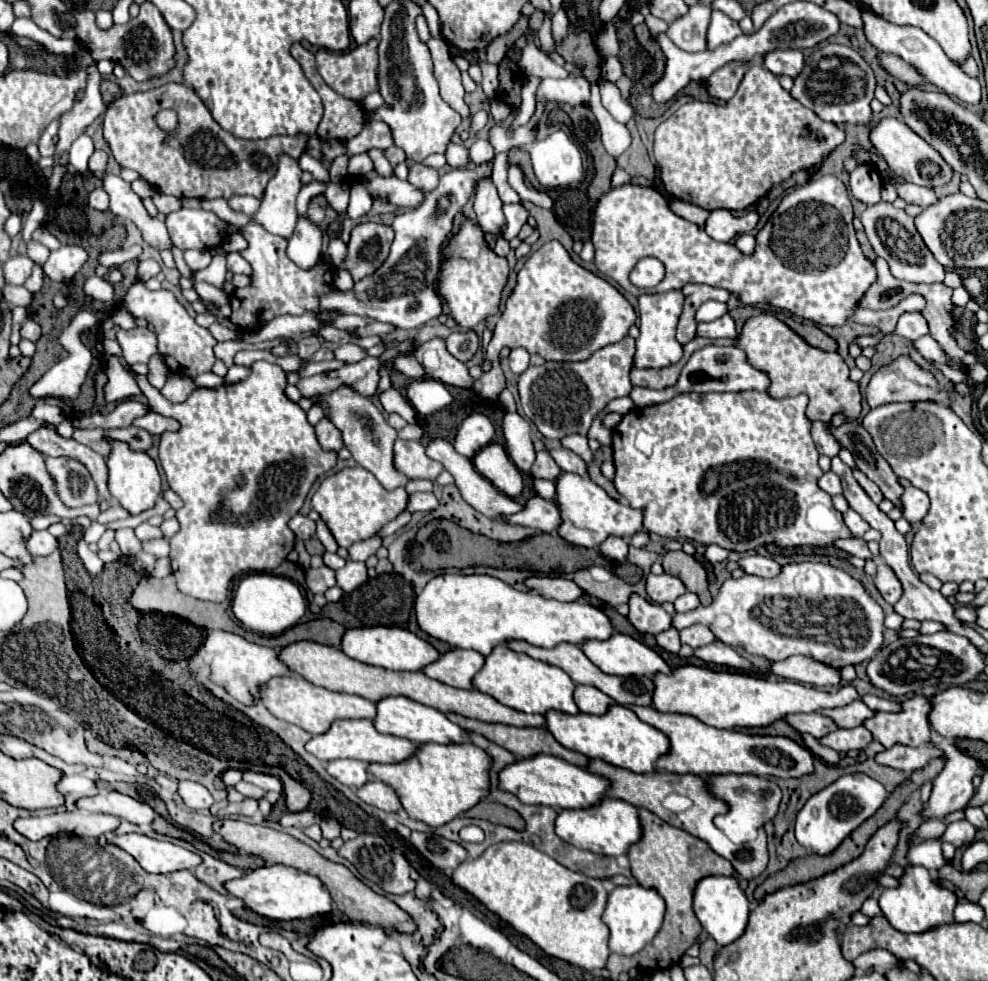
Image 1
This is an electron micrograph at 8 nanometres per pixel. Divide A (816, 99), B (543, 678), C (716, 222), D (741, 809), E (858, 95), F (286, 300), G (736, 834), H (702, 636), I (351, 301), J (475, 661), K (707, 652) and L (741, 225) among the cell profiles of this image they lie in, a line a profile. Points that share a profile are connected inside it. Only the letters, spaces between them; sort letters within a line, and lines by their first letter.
A E
B
C L
D G
F
H
I
J
K

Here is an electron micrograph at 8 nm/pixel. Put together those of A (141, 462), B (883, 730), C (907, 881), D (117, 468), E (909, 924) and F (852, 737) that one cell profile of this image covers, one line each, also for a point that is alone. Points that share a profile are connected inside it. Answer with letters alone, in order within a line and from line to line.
A D
B
C E
F

